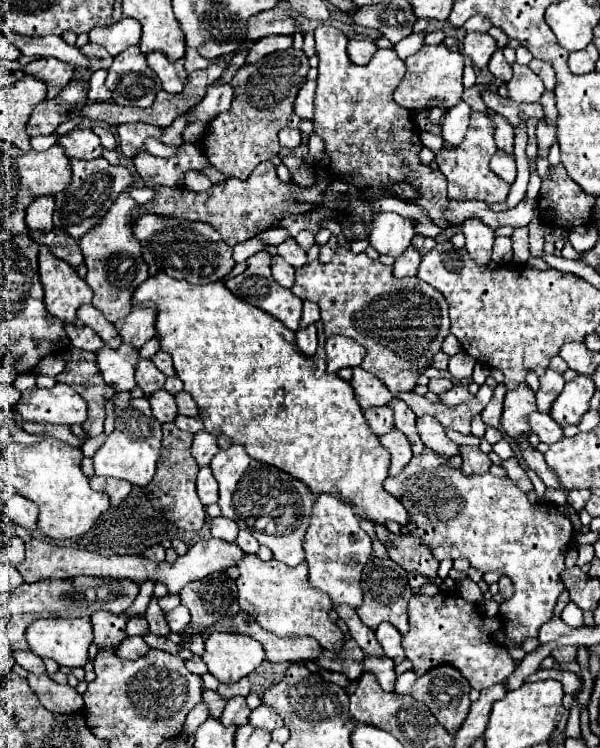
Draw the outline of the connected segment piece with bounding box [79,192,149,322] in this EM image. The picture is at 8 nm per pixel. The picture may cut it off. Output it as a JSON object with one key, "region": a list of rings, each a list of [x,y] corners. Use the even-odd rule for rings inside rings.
{"region":[[[127,192],[119,194],[115,204],[101,218],[101,222],[79,240],[85,264],[89,268],[85,280],[93,290],[93,306],[101,310],[109,322],[117,322],[119,318],[129,314],[135,288],[139,286],[139,282],[145,282],[149,278],[147,264],[141,258],[141,244],[131,232],[131,222],[135,220],[133,210],[137,208],[139,204]]]}

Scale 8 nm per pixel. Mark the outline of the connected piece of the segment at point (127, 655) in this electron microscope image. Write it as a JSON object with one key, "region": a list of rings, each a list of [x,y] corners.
{"region":[[[133,636],[133,638],[125,638],[121,642],[121,646],[117,648],[117,656],[119,658],[125,658],[125,660],[137,660],[141,658],[145,652],[149,650],[149,646],[143,642],[141,636]]]}

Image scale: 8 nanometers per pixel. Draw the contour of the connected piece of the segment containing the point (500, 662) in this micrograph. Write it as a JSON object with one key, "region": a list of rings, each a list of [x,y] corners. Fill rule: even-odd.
{"region":[[[439,592],[435,596],[415,594],[409,600],[409,632],[403,634],[403,650],[413,664],[413,672],[423,676],[433,666],[447,662],[453,664],[469,680],[471,688],[483,690],[497,682],[503,682],[513,670],[515,662],[505,646],[485,638],[479,632],[483,614],[477,604],[465,602],[461,596]]]}

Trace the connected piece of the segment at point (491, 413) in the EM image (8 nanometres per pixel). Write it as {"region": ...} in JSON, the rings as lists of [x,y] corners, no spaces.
{"region":[[[497,384],[493,390],[493,398],[491,402],[485,406],[485,410],[481,412],[481,418],[487,426],[491,428],[499,428],[501,430],[501,410],[503,410],[503,398],[505,398],[507,388],[503,384]]]}

